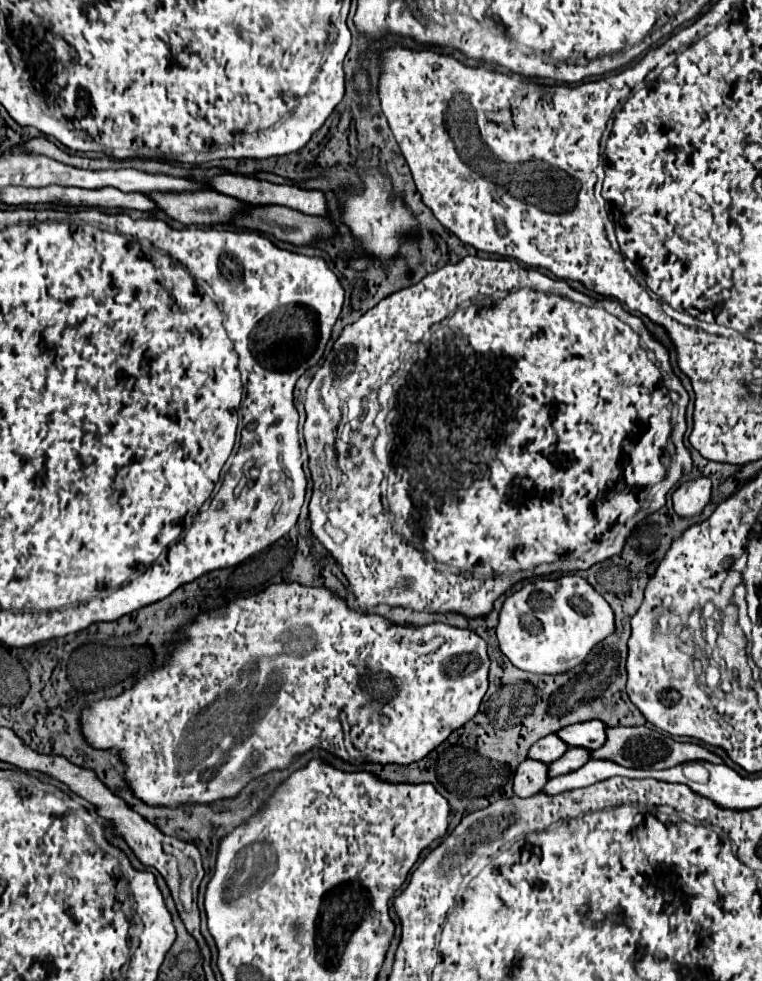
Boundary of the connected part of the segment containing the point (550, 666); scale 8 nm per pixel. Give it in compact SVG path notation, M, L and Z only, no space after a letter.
M580 575L536 579L506 597L496 627L500 651L514 667L530 673L564 673L614 631L614 611Z

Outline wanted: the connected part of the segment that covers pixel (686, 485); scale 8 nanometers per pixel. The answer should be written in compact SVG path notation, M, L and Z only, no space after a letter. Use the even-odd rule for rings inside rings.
M696 477L690 481L684 481L674 493L674 511L680 517L690 517L690 515L700 515L706 503L710 501L710 491L712 491L712 481L708 477Z

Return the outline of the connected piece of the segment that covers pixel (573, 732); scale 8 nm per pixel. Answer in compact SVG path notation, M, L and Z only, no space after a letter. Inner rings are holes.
M584 721L564 727L556 733L568 747L584 747L594 751L606 741L606 725L602 721Z

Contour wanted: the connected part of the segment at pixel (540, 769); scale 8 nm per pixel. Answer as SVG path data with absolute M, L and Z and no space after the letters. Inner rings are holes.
M532 759L522 761L514 773L514 787L512 787L514 793L522 799L536 795L548 781L546 771L548 771L548 765L544 763L538 763Z

